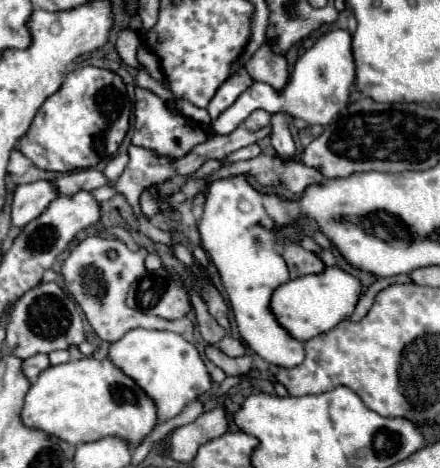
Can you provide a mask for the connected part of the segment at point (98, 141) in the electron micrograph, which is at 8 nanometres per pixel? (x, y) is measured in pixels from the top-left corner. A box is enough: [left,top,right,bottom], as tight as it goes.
[18,65,130,173]

